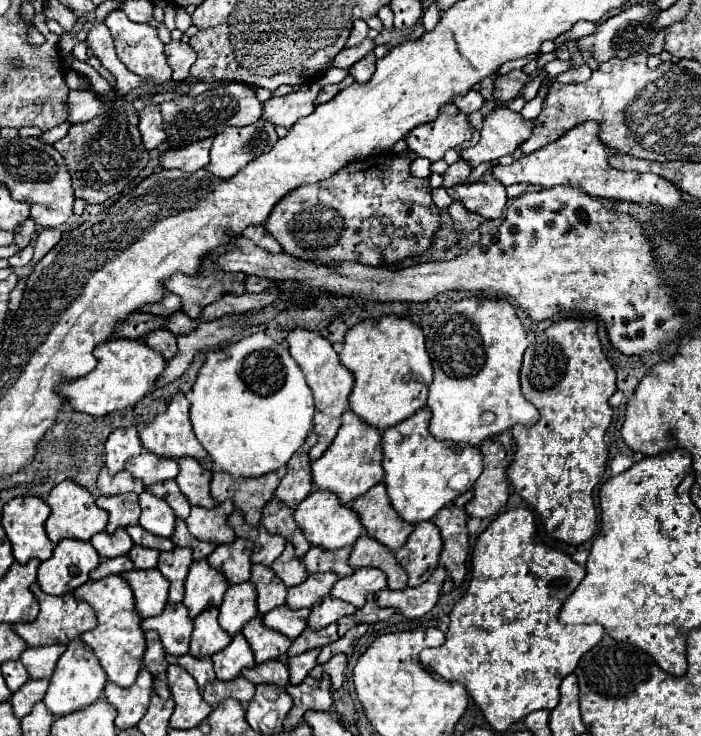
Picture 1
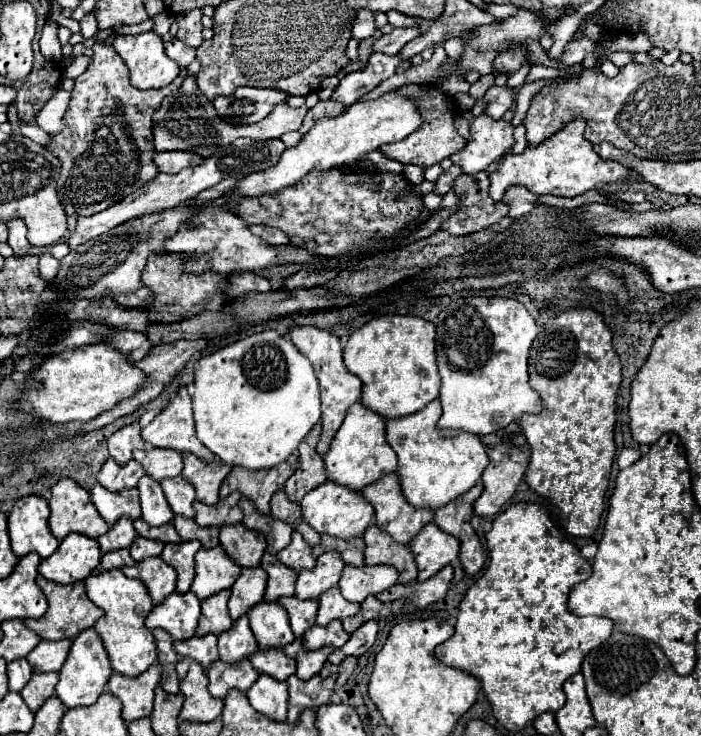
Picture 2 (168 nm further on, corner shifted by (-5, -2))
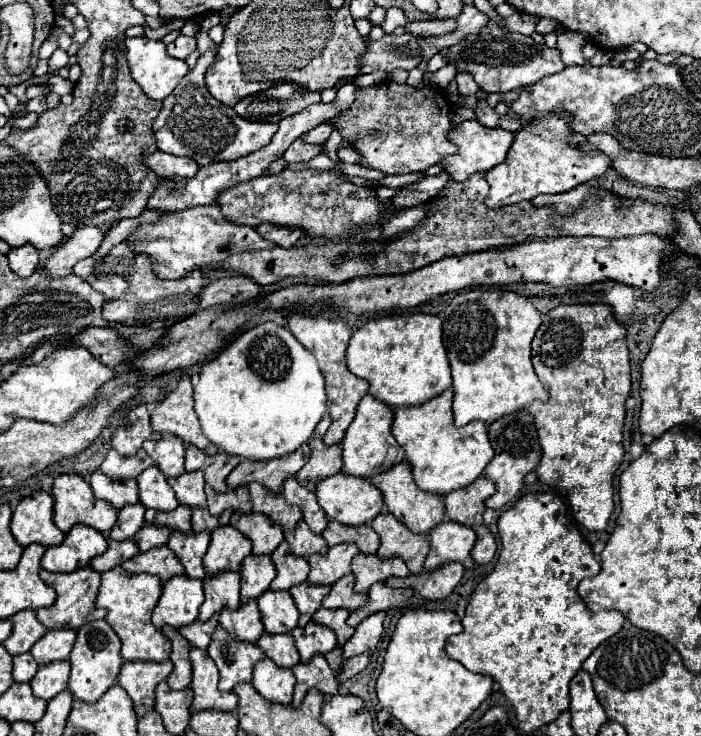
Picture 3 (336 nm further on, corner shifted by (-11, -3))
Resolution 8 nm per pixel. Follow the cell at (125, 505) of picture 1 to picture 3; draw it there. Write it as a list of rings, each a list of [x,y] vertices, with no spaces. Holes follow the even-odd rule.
[[[96,470],[90,474],[90,486],[92,486],[92,492],[96,498],[106,500],[116,510],[124,508],[126,504],[140,502],[136,480],[132,480],[132,478],[130,480],[110,480],[100,470]]]

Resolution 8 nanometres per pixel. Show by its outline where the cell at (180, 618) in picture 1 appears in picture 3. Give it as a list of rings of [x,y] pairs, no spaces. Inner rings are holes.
[[[174,576],[162,588],[162,596],[152,614],[152,624],[156,628],[188,626],[198,618],[202,602],[204,602],[202,580],[192,580],[188,576]]]

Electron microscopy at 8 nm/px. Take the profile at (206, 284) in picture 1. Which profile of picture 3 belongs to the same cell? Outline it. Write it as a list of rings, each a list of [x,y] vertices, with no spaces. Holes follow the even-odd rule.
[[[144,254],[136,256],[132,274],[126,276],[130,290],[118,300],[106,302],[102,316],[108,322],[120,322],[126,326],[148,326],[148,328],[170,328],[176,322],[192,316],[200,308],[200,292],[206,286],[202,270],[194,270],[190,276],[180,280],[160,280],[152,270],[152,260]]]

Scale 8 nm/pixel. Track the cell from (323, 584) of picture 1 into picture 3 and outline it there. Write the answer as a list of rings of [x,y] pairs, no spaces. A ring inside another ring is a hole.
[[[338,544],[328,550],[324,556],[308,556],[310,576],[308,582],[316,586],[332,586],[342,576],[350,574],[350,562],[358,554],[356,544]]]

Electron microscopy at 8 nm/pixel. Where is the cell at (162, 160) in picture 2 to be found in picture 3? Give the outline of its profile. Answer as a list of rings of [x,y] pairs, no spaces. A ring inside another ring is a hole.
[[[156,150],[152,156],[146,156],[144,160],[160,178],[192,178],[198,172],[198,164],[192,158],[182,158],[182,156],[172,156],[162,150]]]

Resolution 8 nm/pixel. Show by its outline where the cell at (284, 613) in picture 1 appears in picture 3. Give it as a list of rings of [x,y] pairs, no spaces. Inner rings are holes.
[[[302,582],[296,588],[292,588],[290,594],[300,610],[300,620],[298,620],[300,628],[304,628],[312,620],[314,612],[320,608],[320,604],[328,592],[330,592],[328,586],[314,586],[308,582]]]

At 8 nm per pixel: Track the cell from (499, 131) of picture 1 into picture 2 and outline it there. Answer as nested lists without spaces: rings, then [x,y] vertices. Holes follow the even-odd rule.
[[[482,113],[470,123],[470,139],[466,147],[450,155],[450,161],[468,175],[484,171],[490,163],[510,151],[514,145],[512,131],[514,127],[508,121],[496,121]]]

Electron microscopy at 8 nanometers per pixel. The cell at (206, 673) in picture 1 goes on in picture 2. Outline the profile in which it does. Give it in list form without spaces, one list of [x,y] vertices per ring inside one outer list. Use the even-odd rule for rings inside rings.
[[[204,635],[204,637],[190,637],[184,641],[174,641],[174,649],[180,657],[190,657],[198,661],[204,669],[210,667],[214,659],[218,659],[216,649],[216,635]]]

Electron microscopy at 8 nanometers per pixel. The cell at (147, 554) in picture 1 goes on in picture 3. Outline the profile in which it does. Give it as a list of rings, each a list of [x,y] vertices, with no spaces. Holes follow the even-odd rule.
[[[146,524],[134,538],[136,538],[136,544],[138,544],[140,552],[148,552],[152,548],[164,546],[168,542],[168,538],[170,538],[170,530]]]

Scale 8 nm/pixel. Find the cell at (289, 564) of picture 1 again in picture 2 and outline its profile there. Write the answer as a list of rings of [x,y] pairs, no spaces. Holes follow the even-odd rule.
[[[298,531],[292,533],[292,541],[288,547],[284,547],[282,551],[278,551],[276,555],[282,563],[286,563],[288,567],[300,571],[300,569],[310,569],[314,567],[316,559],[312,555],[312,547],[302,539],[302,535]]]

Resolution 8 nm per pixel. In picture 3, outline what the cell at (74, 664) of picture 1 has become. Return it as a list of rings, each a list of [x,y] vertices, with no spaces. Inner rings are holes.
[[[106,620],[88,622],[78,630],[78,638],[76,638],[76,644],[70,654],[70,664],[72,664],[72,672],[70,672],[70,680],[68,680],[68,690],[72,692],[72,696],[76,700],[94,704],[100,700],[100,696],[110,686],[116,684],[116,678],[118,678],[118,672],[122,666],[120,638],[108,626]]]

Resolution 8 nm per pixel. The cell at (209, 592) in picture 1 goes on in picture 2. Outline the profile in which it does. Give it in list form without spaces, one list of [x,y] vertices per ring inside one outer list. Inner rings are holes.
[[[220,545],[212,549],[200,549],[196,553],[196,579],[190,591],[198,599],[206,599],[222,589],[230,589],[240,571],[242,567],[238,567],[238,563],[234,563]]]

